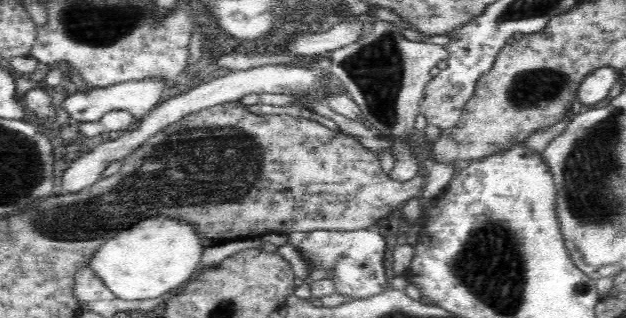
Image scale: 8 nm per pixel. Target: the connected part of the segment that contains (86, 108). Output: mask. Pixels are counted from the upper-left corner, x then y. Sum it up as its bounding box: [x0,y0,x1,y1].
[60,78,166,125]

